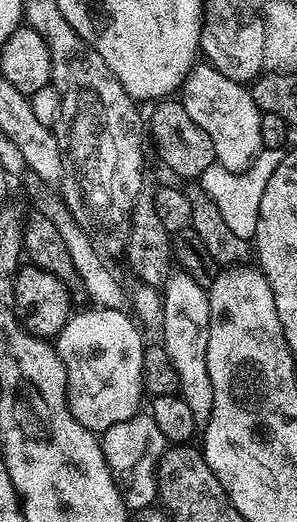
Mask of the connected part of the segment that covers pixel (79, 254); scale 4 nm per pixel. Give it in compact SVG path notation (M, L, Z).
M27 170L24 175L22 187L26 190L31 205L34 206L31 208L37 214L48 217L48 221L52 221L56 233L60 233L64 245L68 245L68 254L72 257L72 269L76 269L78 283L80 287L86 290L87 297L91 299L89 302L108 309L123 310L128 303L128 291L122 288L121 281L114 276L113 269L106 264L109 262L104 258L102 252L94 246L94 242L88 237L88 233L84 233L84 229L80 229L76 217L72 217L68 205L62 199L61 190L55 189L30 170Z

